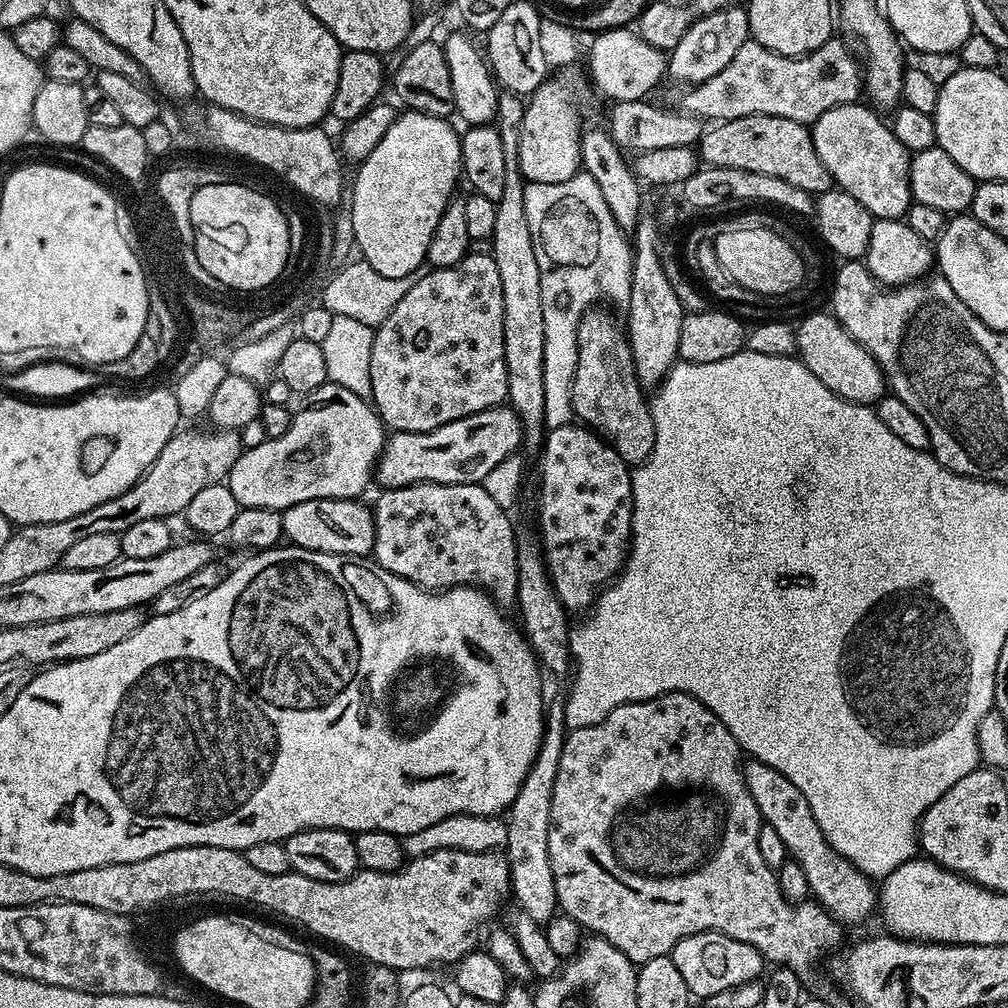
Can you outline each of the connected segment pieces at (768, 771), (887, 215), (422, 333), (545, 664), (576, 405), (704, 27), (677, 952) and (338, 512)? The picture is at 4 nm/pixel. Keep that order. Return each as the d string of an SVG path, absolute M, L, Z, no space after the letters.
M749 759L743 765L742 773L744 786L754 800L754 806L758 806L761 821L774 826L778 838L782 838L785 853L796 860L806 874L808 891L815 903L844 926L860 924L871 912L873 915L878 904L878 892L873 881L829 846L812 816L802 790L798 790L790 778L778 774L778 770L766 766L760 760Z
M857 102L832 107L813 121L810 131L814 148L818 151L823 165L830 170L835 185L841 191L857 198L875 219L903 219L913 201L912 192L909 189L911 153L898 141L891 127L885 121L882 122L878 116L880 114L869 105L866 107L863 104L865 103Z
M473 251L449 268L432 268L422 282L415 283L406 296L391 310L379 327L375 329L374 346L370 350L370 386L372 387L371 403L377 416L392 432L429 432L446 422L478 414L487 408L503 405L508 398L508 375L504 361L504 331L502 330L502 282L498 278L498 266L494 266L491 255Z
M521 547L516 554L518 566L518 586L515 603L520 604L520 616L524 619L522 631L532 647L533 654L547 677L542 684L544 698L544 736L540 739L540 749L518 790L518 798L506 809L506 843L502 847L508 862L508 882L511 895L516 896L519 911L535 924L547 926L557 915L556 883L550 870L550 806L554 794L554 778L558 778L558 762L562 758L562 746L566 729L564 726L565 697L560 696L560 680L570 672L570 653L568 651L569 613L560 602L548 574L548 565L541 553L532 548Z
M600 306L588 309L580 318L576 331L576 373L572 383L572 410L575 419L581 425L595 432L605 444L609 444L622 458L625 464L635 466L644 463L654 450L654 418L649 401L644 400L645 389L639 382L635 372L634 358L625 329L616 325L616 320L608 312L603 312Z
M743 7L723 8L711 12L709 16L701 16L688 27L686 34L670 50L667 57L667 75L673 76L683 86L695 86L706 82L706 78L714 78L718 70L726 67L726 62L738 54L738 49L749 40L748 13Z
M699 932L682 938L674 945L670 955L674 966L678 966L678 974L686 978L686 986L693 997L707 998L722 990L749 984L766 967L764 957L754 950L754 946L723 936L721 932Z
M312 499L296 503L282 514L283 535L291 545L311 552L334 553L350 558L364 558L371 555L376 537L373 511L360 504L361 501Z

